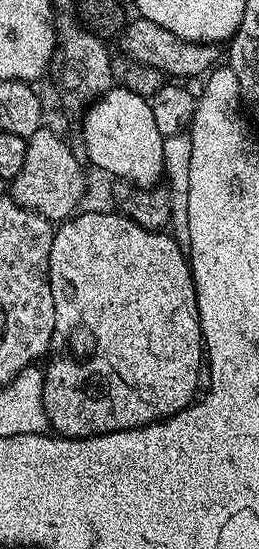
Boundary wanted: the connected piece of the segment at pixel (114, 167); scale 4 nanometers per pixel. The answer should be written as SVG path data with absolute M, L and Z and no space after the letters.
M112 88L91 102L83 115L83 146L93 165L137 186L154 186L164 177L164 136L157 130L148 99L122 88Z

